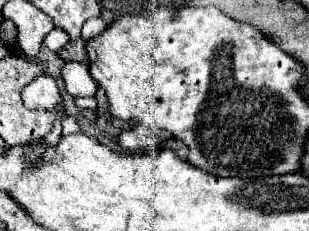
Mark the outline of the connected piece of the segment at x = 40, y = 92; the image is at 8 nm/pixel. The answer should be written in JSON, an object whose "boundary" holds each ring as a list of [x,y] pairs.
{"boundary":[[[41,75],[23,89],[23,101],[29,109],[53,109],[61,103],[61,93],[53,77]]]}

